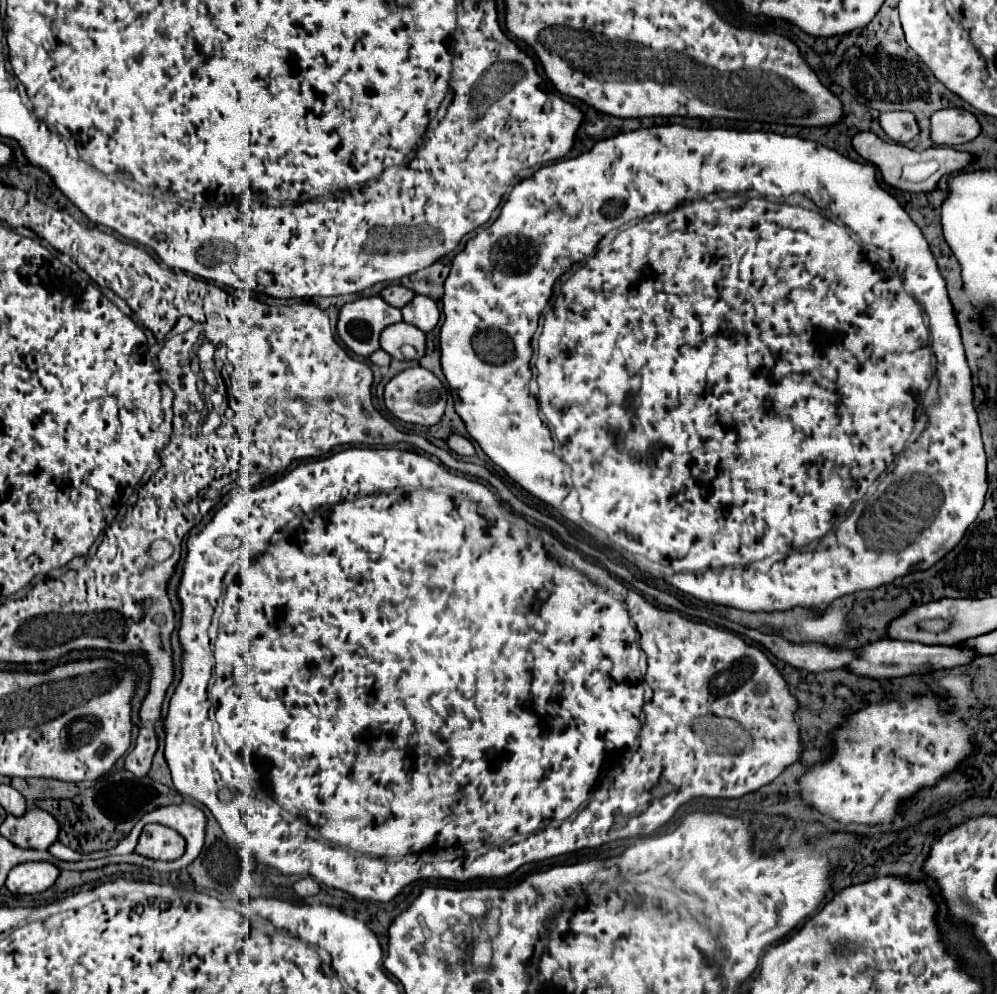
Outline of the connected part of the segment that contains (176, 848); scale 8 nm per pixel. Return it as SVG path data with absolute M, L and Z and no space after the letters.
M148 824L142 830L134 852L152 860L172 862L184 854L184 846L186 842L184 838L180 838L180 834L176 834L176 830L158 824Z

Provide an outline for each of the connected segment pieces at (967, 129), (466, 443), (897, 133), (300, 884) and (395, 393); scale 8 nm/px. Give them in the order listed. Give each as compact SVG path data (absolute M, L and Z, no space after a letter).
M962 108L938 110L930 116L930 140L938 146L956 146L980 134L976 116Z
M450 434L450 438L446 440L448 442L448 448L460 456L474 456L474 446L470 440L466 440L464 436L460 434Z
M884 112L880 114L880 126L894 142L910 142L918 134L918 124L912 112Z
M302 878L302 880L298 880L298 882L294 884L294 890L296 890L298 896L306 898L306 896L314 896L314 894L318 894L320 888L318 888L318 884L316 884L314 878Z
M408 368L396 374L384 388L384 404L390 414L396 418L410 422L410 424L420 424L420 426L434 426L440 422L444 408L446 408L446 390L442 382L426 368Z

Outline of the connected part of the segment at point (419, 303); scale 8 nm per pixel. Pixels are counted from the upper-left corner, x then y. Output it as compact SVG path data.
M418 294L414 296L412 302L408 302L402 308L402 316L404 316L404 322L420 328L422 332L430 332L440 318L440 310L432 298Z

